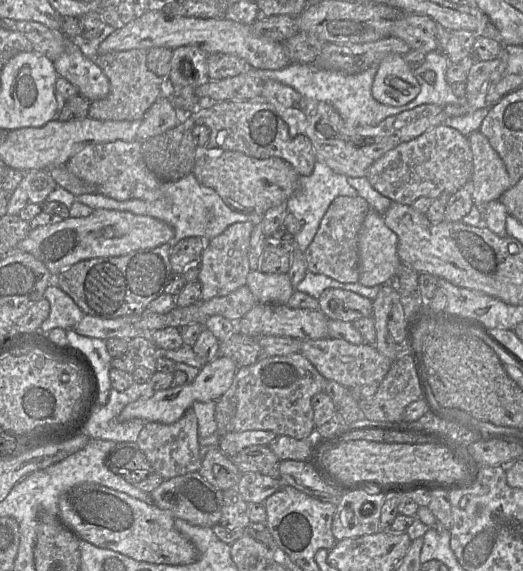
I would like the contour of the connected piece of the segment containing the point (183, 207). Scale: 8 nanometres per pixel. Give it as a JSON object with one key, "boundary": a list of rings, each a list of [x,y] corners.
{"boundary":[[[192,173],[177,181],[164,181],[162,193],[165,198],[157,201],[144,201],[140,199],[118,201],[100,193],[81,194],[76,196],[76,201],[94,210],[110,209],[125,211],[164,221],[174,229],[173,243],[188,237],[204,237],[210,241],[220,235],[228,226],[238,222],[245,223],[250,221],[248,215],[231,209],[214,189],[200,184]]]}

